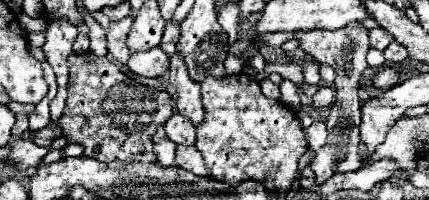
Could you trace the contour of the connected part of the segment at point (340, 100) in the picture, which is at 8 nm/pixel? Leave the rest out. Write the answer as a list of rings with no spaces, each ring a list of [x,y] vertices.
[[[349,23],[341,29],[335,31],[301,31],[297,33],[297,37],[301,39],[301,49],[305,49],[307,53],[311,53],[319,63],[331,65],[337,73],[335,77],[335,103],[331,107],[331,113],[327,117],[327,131],[329,131],[329,139],[327,143],[317,151],[311,169],[315,171],[315,175],[333,175],[333,173],[341,173],[345,171],[345,163],[349,163],[349,171],[357,171],[361,167],[361,159],[357,155],[357,143],[359,143],[359,123],[361,123],[361,103],[357,97],[359,91],[359,79],[361,73],[367,69],[367,61],[365,55],[369,51],[369,37],[367,37],[367,29],[359,23]]]

